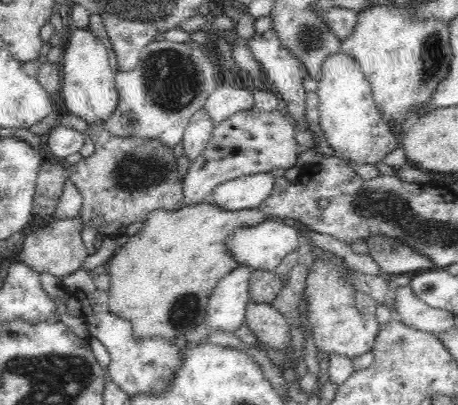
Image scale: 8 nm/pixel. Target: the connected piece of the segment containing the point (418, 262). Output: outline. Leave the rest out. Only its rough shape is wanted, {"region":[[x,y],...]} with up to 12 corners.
{"region":[[371,233],[368,252],[387,277],[437,268],[399,237]]}

